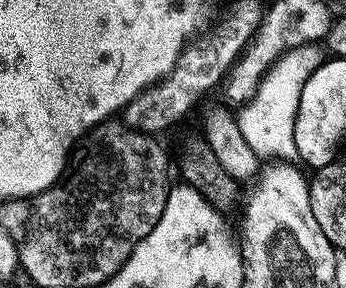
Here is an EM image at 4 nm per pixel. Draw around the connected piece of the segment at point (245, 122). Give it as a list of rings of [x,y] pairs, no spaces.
[[[311,44],[296,47],[295,50],[283,55],[267,71],[258,91],[239,109],[242,111],[236,114],[240,132],[244,132],[244,140],[248,140],[248,145],[252,147],[252,152],[256,152],[258,159],[277,160],[282,164],[298,162],[294,139],[296,112],[300,104],[300,92],[304,92],[304,84],[308,76],[312,76],[314,69],[324,61],[324,56],[321,56],[317,49],[319,49],[317,45]]]

